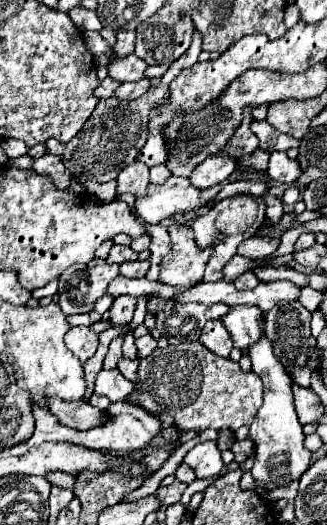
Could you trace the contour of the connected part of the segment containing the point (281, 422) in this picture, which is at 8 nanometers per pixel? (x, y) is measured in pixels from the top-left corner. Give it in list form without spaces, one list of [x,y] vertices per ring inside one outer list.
[[[263,335],[261,343],[255,343],[249,347],[249,357],[253,363],[253,371],[263,379],[265,395],[263,405],[259,407],[253,423],[249,425],[249,437],[255,443],[255,463],[251,467],[251,475],[255,481],[263,481],[265,489],[275,489],[289,485],[291,481],[299,481],[301,475],[311,465],[311,451],[303,447],[303,427],[297,419],[295,407],[293,407],[293,395],[291,395],[291,381],[285,373],[285,367],[277,361],[273,355],[271,341]]]

